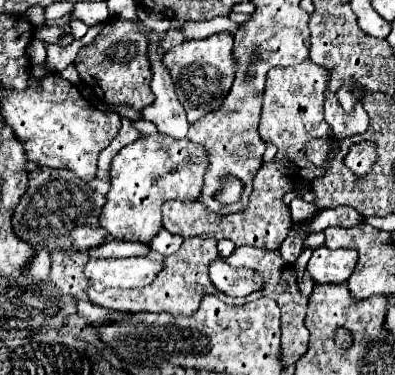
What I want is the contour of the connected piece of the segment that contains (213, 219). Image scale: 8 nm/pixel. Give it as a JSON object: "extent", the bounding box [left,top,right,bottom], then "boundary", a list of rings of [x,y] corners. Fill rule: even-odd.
{"extent":[162,161,292,249],"boundary":[[[278,161],[264,163],[258,173],[254,175],[254,191],[250,195],[250,203],[246,211],[232,213],[232,215],[218,215],[208,209],[204,209],[196,201],[164,201],[162,205],[162,215],[164,215],[164,229],[170,233],[178,233],[182,237],[212,237],[212,239],[230,239],[234,241],[236,247],[242,245],[252,245],[260,249],[278,249],[278,245],[286,239],[292,219],[290,219],[290,209],[282,203],[282,195],[292,191],[292,173],[280,165]]]}

